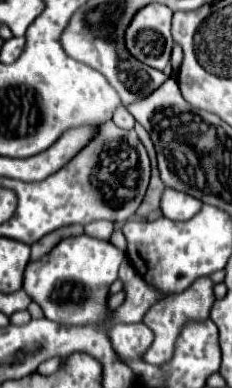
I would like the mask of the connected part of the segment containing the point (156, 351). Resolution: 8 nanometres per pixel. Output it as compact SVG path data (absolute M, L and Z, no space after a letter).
M200 278L188 290L184 290L180 294L174 294L174 296L166 296L166 298L162 298L156 304L150 306L150 310L144 314L142 322L154 332L154 341L152 346L148 348L148 352L144 352L144 356L142 356L144 362L150 362L154 366L166 364L174 354L174 342L176 342L180 330L188 322L204 322L204 320L210 318L210 308L214 304L212 288L214 288L214 284L212 284L210 278Z

